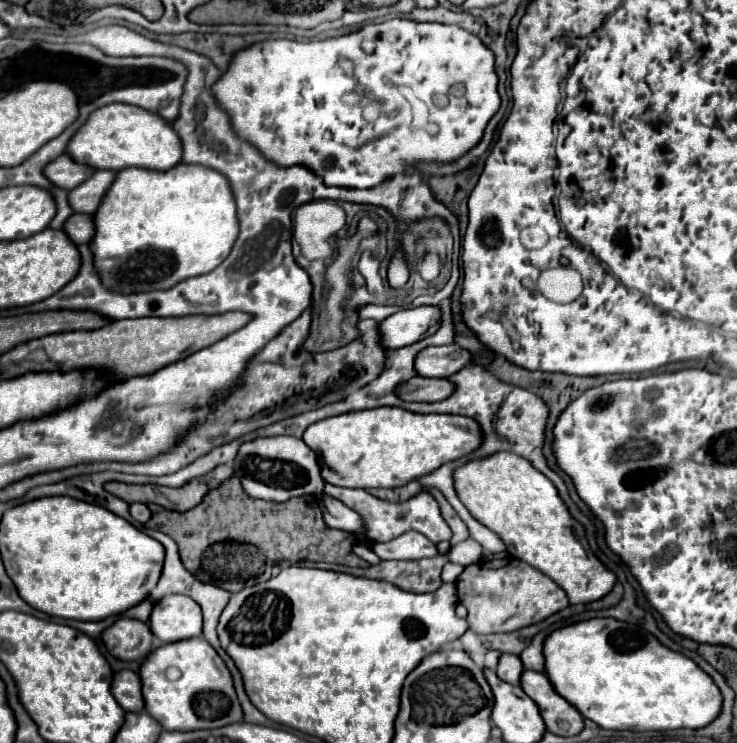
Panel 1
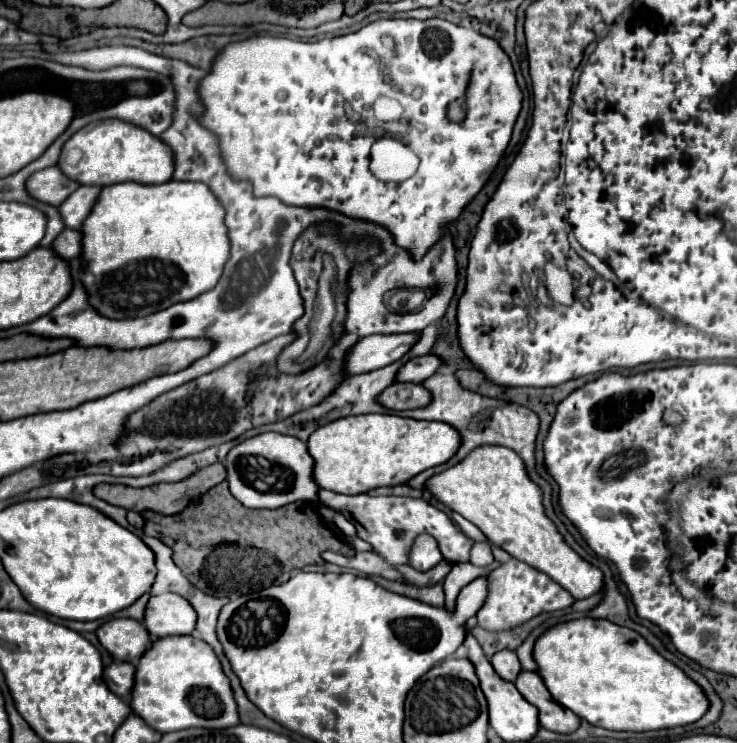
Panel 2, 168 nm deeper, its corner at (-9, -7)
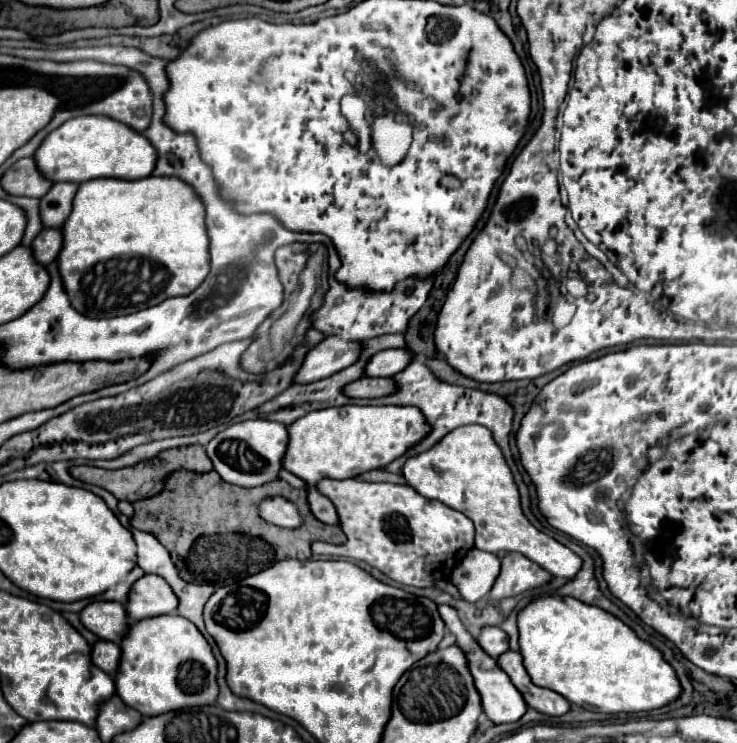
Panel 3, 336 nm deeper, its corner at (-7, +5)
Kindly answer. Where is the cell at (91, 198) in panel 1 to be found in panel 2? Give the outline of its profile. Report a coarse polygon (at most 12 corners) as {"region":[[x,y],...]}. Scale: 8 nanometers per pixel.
{"region":[[79,186],[57,210],[67,228],[79,230],[99,186]]}

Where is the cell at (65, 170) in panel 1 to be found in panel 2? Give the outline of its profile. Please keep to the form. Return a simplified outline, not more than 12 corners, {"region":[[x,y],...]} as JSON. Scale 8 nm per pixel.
{"region":[[57,166],[27,180],[31,198],[59,206],[79,184]]}

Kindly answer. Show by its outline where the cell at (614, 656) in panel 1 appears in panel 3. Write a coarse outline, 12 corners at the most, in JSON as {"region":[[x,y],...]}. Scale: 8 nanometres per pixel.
{"region":[[545,596],[517,624],[531,680],[605,714],[663,708],[677,672],[623,620]]}

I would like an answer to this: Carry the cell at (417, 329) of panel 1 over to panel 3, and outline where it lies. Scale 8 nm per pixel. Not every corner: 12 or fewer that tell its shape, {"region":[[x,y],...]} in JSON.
{"region":[[327,336],[307,352],[295,384],[327,378],[353,364],[361,342]]}

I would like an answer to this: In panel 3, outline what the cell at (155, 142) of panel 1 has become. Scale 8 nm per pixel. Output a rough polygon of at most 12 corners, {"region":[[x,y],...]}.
{"region":[[109,116],[67,120],[35,160],[53,182],[135,180],[157,150]]}

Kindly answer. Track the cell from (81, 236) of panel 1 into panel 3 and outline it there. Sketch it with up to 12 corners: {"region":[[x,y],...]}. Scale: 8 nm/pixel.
{"region":[[43,228],[33,240],[35,258],[51,264],[63,248],[61,228]]}

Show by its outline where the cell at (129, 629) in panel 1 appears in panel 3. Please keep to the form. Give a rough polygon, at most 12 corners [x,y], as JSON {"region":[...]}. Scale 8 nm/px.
{"region":[[91,602],[79,616],[101,640],[119,642],[127,610],[119,602]]}

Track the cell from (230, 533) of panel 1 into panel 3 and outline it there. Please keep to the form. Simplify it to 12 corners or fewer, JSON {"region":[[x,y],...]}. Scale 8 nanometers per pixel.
{"region":[[173,472],[133,502],[131,526],[169,550],[185,582],[237,582],[311,542],[343,544],[301,494],[299,528],[257,516],[277,480]]}

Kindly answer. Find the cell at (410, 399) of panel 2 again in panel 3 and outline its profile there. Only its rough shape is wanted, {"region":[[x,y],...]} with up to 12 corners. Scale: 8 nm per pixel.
{"region":[[369,378],[349,384],[351,398],[383,398],[399,386],[393,378]]}

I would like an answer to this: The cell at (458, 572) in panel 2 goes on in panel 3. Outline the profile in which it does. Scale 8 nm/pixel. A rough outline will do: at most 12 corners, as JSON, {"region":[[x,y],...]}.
{"region":[[449,604],[439,606],[443,622],[457,636],[495,724],[517,722],[527,712],[523,696],[483,654]]}

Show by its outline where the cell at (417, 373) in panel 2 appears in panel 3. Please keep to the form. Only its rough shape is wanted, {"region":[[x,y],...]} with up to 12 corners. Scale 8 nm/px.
{"region":[[409,348],[377,352],[365,376],[391,378],[411,362]]}

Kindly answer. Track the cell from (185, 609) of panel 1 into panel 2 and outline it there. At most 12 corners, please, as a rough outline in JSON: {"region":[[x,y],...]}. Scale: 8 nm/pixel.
{"region":[[177,594],[151,596],[145,628],[155,638],[195,630],[193,606]]}

